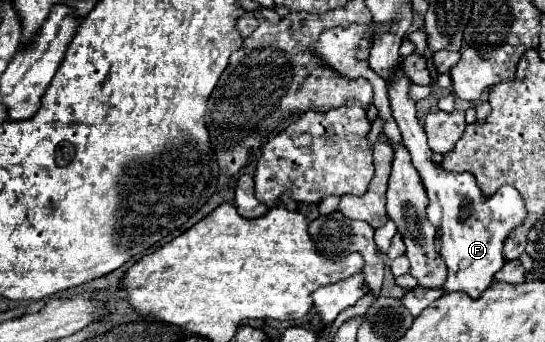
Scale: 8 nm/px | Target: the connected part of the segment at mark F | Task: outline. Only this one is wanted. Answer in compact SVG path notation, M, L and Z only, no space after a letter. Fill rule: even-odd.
M398 63L396 71L392 73L392 79L386 83L390 109L404 137L406 149L412 155L412 163L418 169L422 183L426 187L426 193L430 199L428 219L442 233L440 253L442 253L444 263L448 265L448 281L442 287L412 289L408 293L410 297L402 299L402 303L406 303L406 309L416 317L428 303L432 303L446 291L464 291L470 297L480 297L490 287L494 275L506 263L502 255L502 245L506 241L506 235L510 235L510 231L522 223L522 219L526 217L526 209L524 209L522 197L518 197L518 191L514 187L502 187L490 199L486 199L482 197L476 185L474 175L448 173L448 171L442 171L440 165L430 161L432 153L426 143L426 133L416 119L416 101L410 99L410 87L412 87L412 81L402 71L402 63Z

